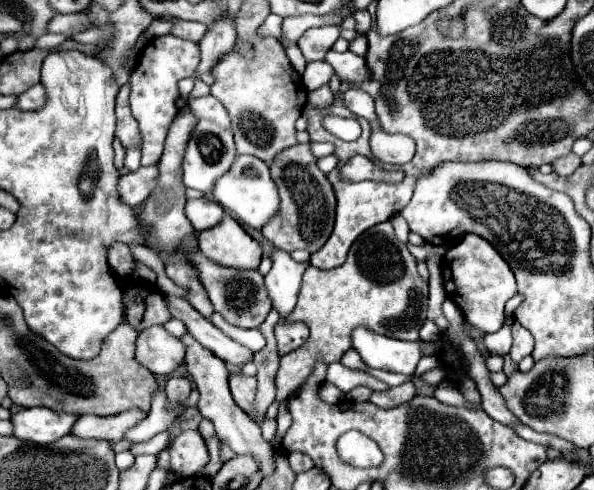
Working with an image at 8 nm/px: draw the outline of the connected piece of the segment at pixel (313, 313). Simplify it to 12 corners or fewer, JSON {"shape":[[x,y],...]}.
{"shape":[[391,222],[333,270],[307,268],[285,322],[311,336],[281,358],[277,400],[357,326],[419,340],[427,282]]}

